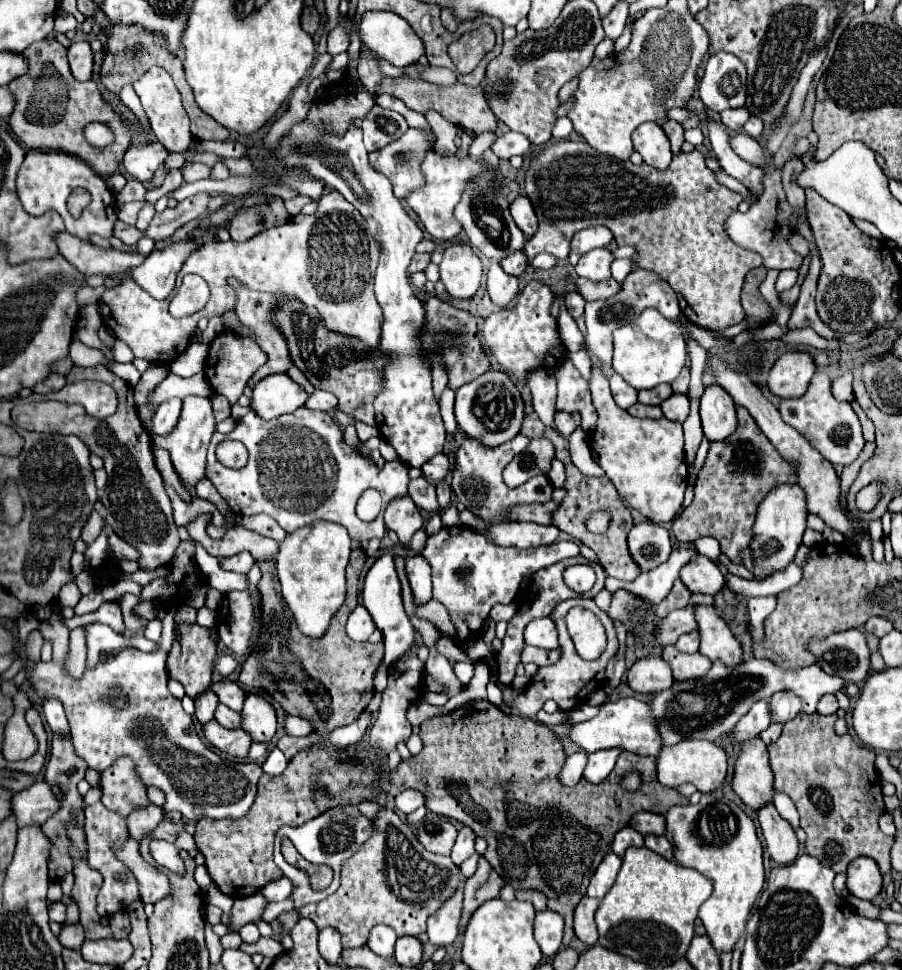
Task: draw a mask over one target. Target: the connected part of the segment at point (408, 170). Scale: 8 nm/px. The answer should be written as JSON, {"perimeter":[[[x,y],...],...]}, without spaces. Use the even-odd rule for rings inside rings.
{"perimeter":[[[409,129],[401,139],[389,143],[387,147],[369,153],[369,163],[375,171],[381,171],[393,185],[393,193],[397,199],[407,199],[415,189],[421,189],[425,185],[425,175],[421,171],[421,163],[425,159],[425,155],[433,151],[433,139],[431,139],[431,131],[427,129]]]}

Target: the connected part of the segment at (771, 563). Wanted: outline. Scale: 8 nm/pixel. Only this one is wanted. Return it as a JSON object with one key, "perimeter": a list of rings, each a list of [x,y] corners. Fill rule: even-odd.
{"perimeter":[[[777,485],[773,487],[765,499],[761,501],[761,507],[757,511],[757,519],[755,519],[755,527],[753,527],[753,543],[749,545],[753,549],[753,559],[755,559],[755,579],[763,579],[775,571],[785,569],[799,545],[801,545],[801,537],[807,529],[807,495],[803,491],[803,487],[799,485]]]}

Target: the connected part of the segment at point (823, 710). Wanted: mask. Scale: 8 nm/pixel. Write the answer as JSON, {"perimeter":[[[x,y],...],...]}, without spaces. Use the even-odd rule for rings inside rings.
{"perimeter":[[[823,695],[817,703],[817,713],[821,715],[831,715],[831,713],[837,713],[839,705],[837,705],[837,699],[835,695]]]}

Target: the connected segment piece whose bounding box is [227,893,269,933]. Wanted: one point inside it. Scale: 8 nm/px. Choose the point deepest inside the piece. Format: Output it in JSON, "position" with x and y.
{"position":[246,909]}

